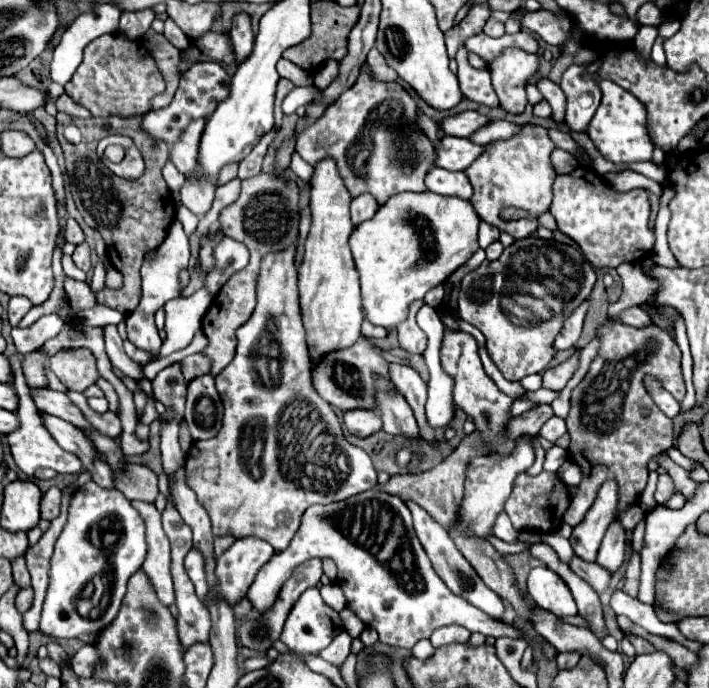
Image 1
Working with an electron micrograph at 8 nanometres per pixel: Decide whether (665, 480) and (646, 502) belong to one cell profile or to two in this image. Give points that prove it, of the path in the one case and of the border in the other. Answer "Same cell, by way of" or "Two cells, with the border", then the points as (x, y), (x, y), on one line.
Two cells, with the border (659, 504), (656, 502), (656, 500), (654, 500), (654, 492), (656, 492), (657, 481), (660, 474)

